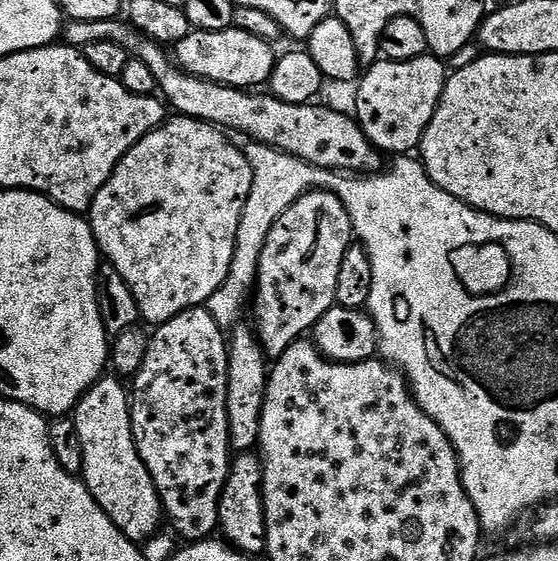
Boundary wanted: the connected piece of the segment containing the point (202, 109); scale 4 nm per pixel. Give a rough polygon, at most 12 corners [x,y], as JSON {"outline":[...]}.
{"outline":[[67,21],[64,42],[115,42],[161,97],[320,170],[374,172],[351,115],[186,73],[125,21]]}

